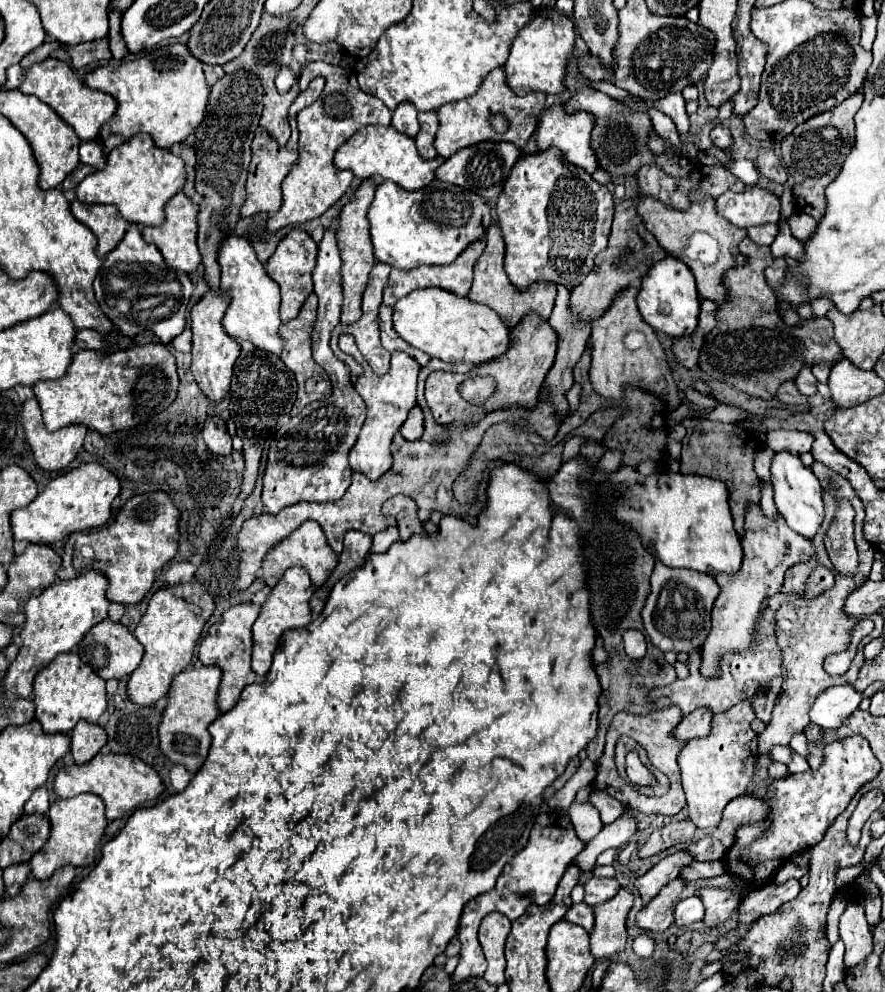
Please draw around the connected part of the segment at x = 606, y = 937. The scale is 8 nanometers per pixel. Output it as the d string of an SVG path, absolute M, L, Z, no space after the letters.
M625 887L619 893L593 907L595 911L595 927L591 931L591 953L599 959L611 957L617 951L625 949L627 943L627 929L625 919L633 905L633 893Z

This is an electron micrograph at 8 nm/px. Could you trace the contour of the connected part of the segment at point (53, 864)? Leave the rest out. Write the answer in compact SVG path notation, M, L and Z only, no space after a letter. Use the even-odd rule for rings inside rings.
M77 795L73 799L57 799L49 813L47 813L49 821L51 821L51 835L47 839L47 843L41 847L41 851L37 851L31 861L31 875L35 879L49 879L55 869L63 867L63 865L75 865L75 867L85 867L95 863L95 853L97 853L97 845L103 837L107 819L105 819L105 805L101 801L101 797L97 795Z

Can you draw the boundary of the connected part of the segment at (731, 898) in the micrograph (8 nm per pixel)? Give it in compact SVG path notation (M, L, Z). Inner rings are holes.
M701 887L701 889L697 889L695 895L705 905L703 923L709 929L715 929L721 923L725 923L731 917L731 913L739 907L739 903L745 899L743 893L733 893L733 891L717 889L717 887Z

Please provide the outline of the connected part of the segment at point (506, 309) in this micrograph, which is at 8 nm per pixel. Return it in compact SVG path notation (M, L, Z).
M493 225L493 227L487 229L485 241L487 241L487 247L485 247L483 255L481 255L481 257L477 259L477 263L475 263L475 279L473 279L473 285L471 285L469 293L467 293L469 301L491 307L491 309L503 319L503 323L505 323L509 329L513 329L515 325L519 325L519 323L521 323L527 315L531 315L531 313L537 313L543 321L547 321L549 315L551 315L551 309L553 309L553 301L555 301L557 289L555 289L553 285L535 285L533 289L527 289L525 293L513 289L513 285L511 285L511 281L507 279L507 273L505 273L505 269L503 269L505 243L503 243L499 225Z

